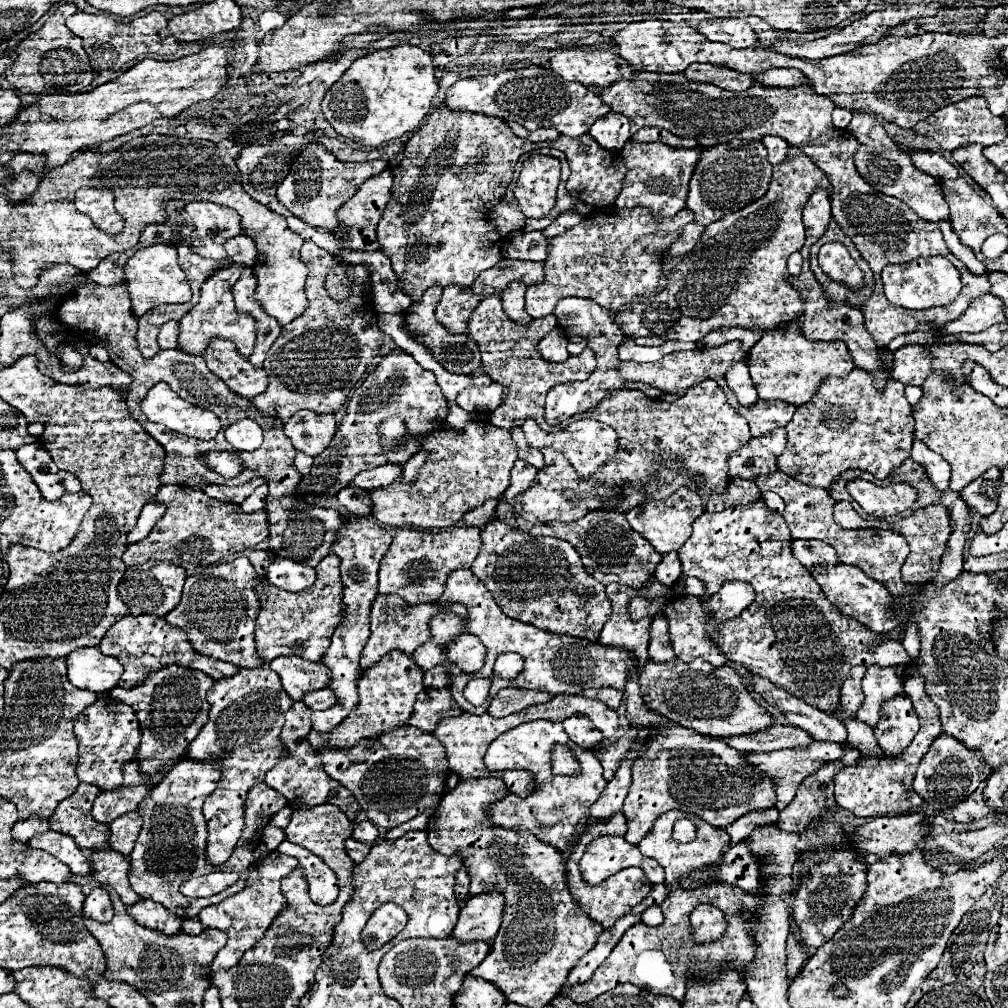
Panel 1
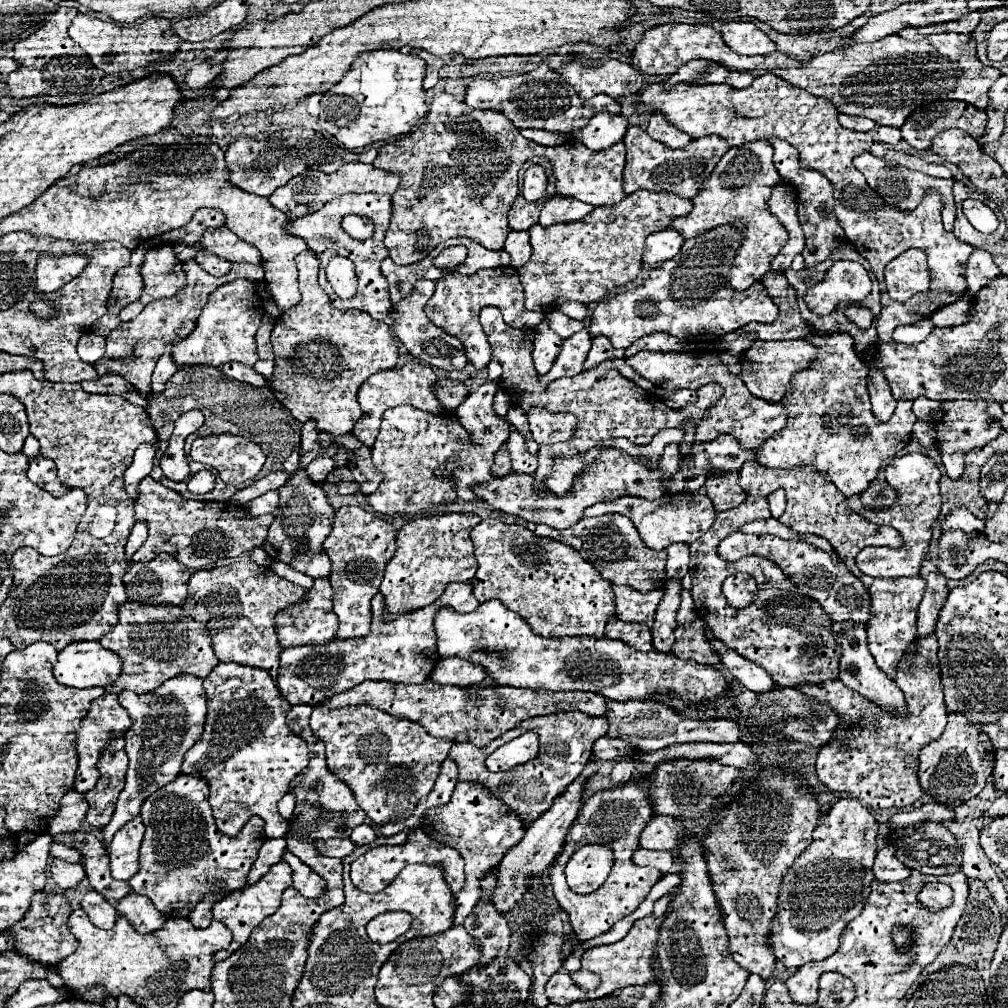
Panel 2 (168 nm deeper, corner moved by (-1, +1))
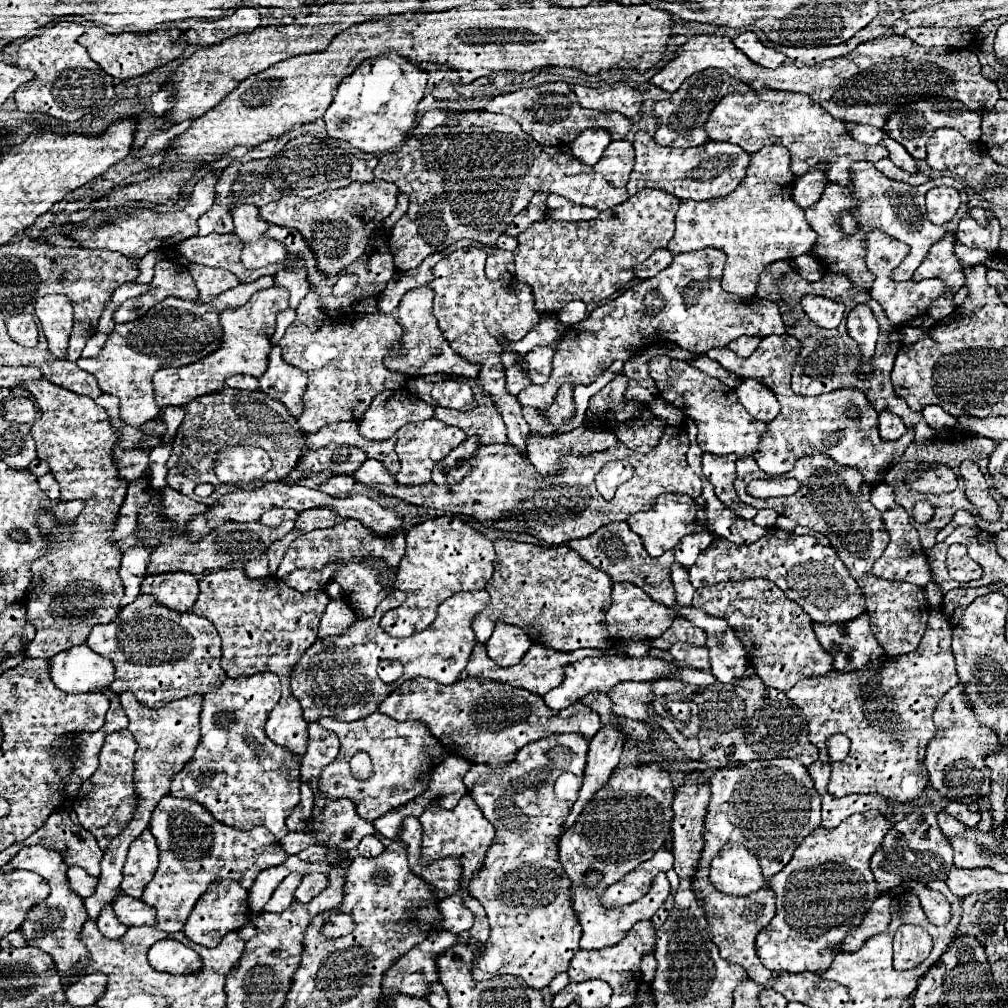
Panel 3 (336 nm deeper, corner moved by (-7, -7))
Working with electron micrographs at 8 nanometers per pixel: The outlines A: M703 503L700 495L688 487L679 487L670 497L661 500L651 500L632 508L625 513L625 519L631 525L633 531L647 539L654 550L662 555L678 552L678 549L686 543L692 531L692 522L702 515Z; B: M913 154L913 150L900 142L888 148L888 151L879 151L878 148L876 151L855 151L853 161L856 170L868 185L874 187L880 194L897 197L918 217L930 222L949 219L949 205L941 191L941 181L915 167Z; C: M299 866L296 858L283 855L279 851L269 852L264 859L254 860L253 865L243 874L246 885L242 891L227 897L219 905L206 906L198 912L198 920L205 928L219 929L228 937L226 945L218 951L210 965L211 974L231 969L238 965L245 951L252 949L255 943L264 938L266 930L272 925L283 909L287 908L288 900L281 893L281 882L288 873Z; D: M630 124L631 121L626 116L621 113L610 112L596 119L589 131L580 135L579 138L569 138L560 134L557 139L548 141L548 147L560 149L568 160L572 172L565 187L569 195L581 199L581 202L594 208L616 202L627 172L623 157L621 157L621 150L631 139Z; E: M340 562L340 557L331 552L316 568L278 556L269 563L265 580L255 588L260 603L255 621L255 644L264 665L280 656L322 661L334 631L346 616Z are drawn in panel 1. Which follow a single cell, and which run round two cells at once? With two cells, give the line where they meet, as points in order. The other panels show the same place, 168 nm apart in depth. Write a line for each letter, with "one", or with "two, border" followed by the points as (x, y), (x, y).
A: one
B: one
C: one
D: two, border (586, 133), (603, 148), (620, 152)
E: two, border (315, 568), (314, 581), (310, 586), (302, 590), (288, 591), (265, 580)

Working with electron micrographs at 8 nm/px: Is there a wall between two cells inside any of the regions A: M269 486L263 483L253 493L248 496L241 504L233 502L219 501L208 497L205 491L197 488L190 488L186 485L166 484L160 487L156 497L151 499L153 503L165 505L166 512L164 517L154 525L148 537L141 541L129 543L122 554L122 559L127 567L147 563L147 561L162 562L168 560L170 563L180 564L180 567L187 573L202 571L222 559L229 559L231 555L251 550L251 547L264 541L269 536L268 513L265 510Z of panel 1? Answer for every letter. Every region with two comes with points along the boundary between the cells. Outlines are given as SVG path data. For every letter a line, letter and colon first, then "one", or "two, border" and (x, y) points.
A: two, border (240, 504), (239, 506), (245, 512), (259, 509), (264, 510)

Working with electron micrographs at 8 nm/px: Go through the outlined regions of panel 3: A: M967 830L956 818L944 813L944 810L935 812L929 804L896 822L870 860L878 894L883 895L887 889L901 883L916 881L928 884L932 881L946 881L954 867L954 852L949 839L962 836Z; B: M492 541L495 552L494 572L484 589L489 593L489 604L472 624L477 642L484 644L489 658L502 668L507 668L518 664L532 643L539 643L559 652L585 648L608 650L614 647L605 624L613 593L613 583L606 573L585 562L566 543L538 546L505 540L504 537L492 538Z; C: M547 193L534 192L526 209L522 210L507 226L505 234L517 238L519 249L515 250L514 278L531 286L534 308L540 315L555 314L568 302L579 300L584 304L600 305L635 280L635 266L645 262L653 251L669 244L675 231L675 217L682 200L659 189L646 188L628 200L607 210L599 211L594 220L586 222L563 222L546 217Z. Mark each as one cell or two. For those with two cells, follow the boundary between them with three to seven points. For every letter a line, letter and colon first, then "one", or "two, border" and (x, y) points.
A: two, border (938, 813), (936, 815), (938, 828), (948, 839)
B: two, border (532, 642), (518, 625), (498, 621), (493, 626), (484, 644)
C: two, border (545, 218), (534, 221), (516, 237)

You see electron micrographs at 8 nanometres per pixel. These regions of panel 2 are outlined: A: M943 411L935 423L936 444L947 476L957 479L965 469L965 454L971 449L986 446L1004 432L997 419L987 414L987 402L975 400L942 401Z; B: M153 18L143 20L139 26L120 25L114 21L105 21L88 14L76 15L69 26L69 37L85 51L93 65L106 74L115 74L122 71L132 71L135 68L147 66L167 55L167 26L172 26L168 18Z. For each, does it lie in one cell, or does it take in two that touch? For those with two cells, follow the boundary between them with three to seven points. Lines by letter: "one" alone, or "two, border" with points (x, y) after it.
A: one
B: one

